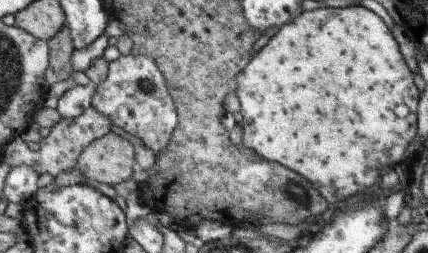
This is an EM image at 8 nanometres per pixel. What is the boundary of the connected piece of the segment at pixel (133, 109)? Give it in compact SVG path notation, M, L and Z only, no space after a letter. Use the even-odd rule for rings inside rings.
M121 54L117 60L110 63L107 78L105 82L97 84L98 90L95 93L92 106L108 116L115 125L123 128L127 133L139 137L154 153L169 148L168 144L170 144L180 124L180 115L168 88L167 79L155 60L145 55Z

